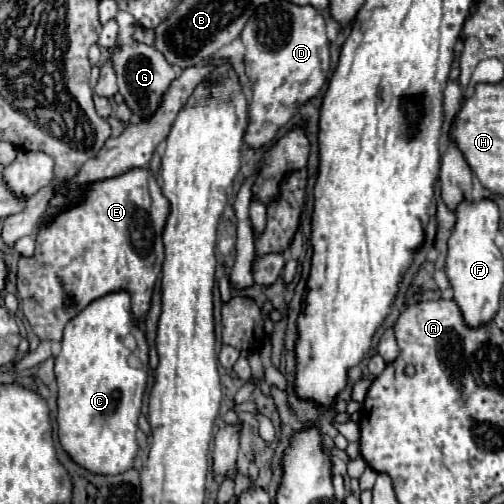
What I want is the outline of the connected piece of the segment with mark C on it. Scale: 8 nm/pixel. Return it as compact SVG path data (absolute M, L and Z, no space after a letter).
M127 292L107 294L93 300L83 312L67 322L61 342L61 352L55 358L57 378L57 420L59 442L65 452L83 468L95 474L119 474L133 466L137 456L137 418L141 414L141 400L147 386L147 340L131 316L131 300Z

